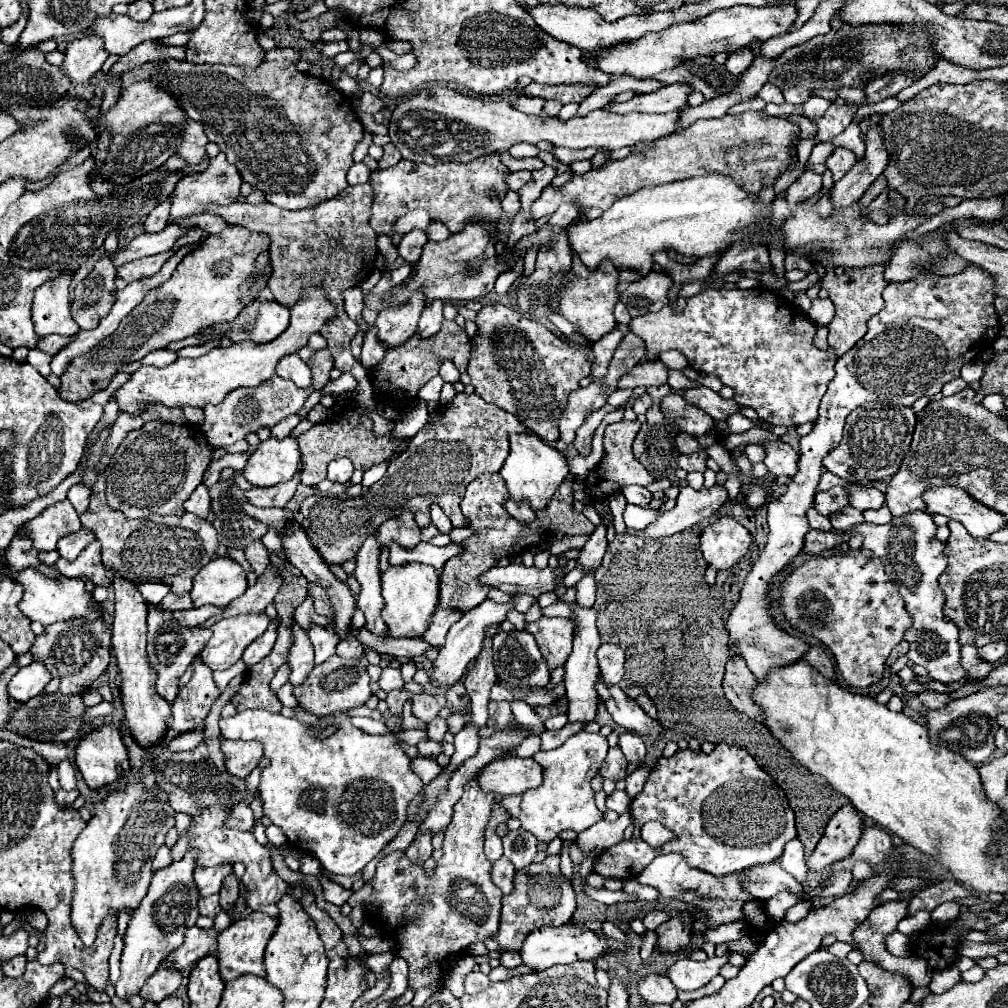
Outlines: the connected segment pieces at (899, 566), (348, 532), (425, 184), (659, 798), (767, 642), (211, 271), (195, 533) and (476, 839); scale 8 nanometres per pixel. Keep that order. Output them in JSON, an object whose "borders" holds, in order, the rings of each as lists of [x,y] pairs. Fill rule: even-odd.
{"borders":[[[[910,512],[908,516],[894,516],[890,524],[876,526],[868,522],[860,522],[846,530],[846,534],[862,536],[862,548],[868,548],[878,556],[888,572],[888,578],[896,584],[900,596],[906,602],[908,614],[912,616],[912,626],[904,634],[904,640],[910,642],[908,660],[920,664],[928,670],[930,678],[950,684],[962,680],[966,676],[960,666],[960,644],[958,644],[958,628],[944,620],[944,596],[938,584],[938,576],[946,568],[944,560],[944,542],[936,538],[936,522],[928,512]]],[[[460,392],[450,404],[442,404],[434,416],[434,426],[422,428],[410,446],[390,462],[388,472],[360,498],[340,500],[328,496],[308,496],[300,506],[300,524],[310,536],[312,546],[328,566],[342,566],[356,556],[364,538],[384,520],[398,516],[404,508],[412,510],[420,528],[430,522],[430,506],[436,502],[452,520],[452,526],[466,526],[460,500],[466,486],[482,472],[498,472],[508,456],[508,434],[526,428],[496,404],[484,402],[476,394]]],[[[492,152],[480,156],[468,164],[444,162],[444,164],[416,164],[400,160],[396,166],[374,170],[370,174],[370,186],[374,192],[370,226],[376,234],[392,236],[392,228],[400,216],[414,208],[424,208],[430,212],[432,220],[440,220],[448,226],[452,234],[462,232],[466,218],[480,216],[478,224],[484,224],[492,230],[492,238],[498,240],[498,220],[502,216],[502,198],[510,190],[506,184],[508,168],[504,168],[500,154]]],[[[720,742],[712,750],[712,754],[704,752],[698,754],[688,748],[688,750],[678,750],[670,758],[660,758],[652,768],[644,784],[644,790],[632,800],[630,814],[636,824],[634,836],[604,850],[600,858],[596,858],[594,862],[594,872],[598,872],[604,878],[618,878],[618,880],[628,880],[632,876],[636,878],[654,860],[654,856],[670,852],[684,854],[688,864],[698,870],[710,872],[714,876],[726,876],[756,864],[770,864],[778,860],[782,856],[784,844],[796,838],[796,818],[788,804],[788,798],[784,796],[784,790],[774,784],[774,780],[756,764],[756,760],[746,750],[728,746],[726,742]],[[648,820],[658,820],[668,830],[674,832],[674,838],[666,842],[660,850],[650,848],[640,838],[640,828]]],[[[970,266],[964,272],[954,274],[954,276],[934,276],[930,272],[928,274],[922,272],[922,276],[916,276],[914,280],[904,282],[904,284],[888,284],[882,292],[882,298],[884,298],[886,306],[868,320],[868,332],[864,334],[864,338],[860,342],[856,342],[856,346],[848,354],[838,358],[838,362],[834,366],[836,376],[828,384],[828,390],[820,402],[820,416],[814,422],[812,432],[800,438],[798,472],[796,472],[796,476],[790,478],[788,492],[768,504],[768,526],[770,526],[768,542],[766,542],[762,554],[758,556],[758,560],[754,562],[754,566],[742,586],[740,600],[732,608],[728,624],[726,624],[730,642],[740,650],[740,656],[746,660],[748,668],[752,670],[752,674],[756,678],[764,676],[768,672],[768,668],[772,668],[772,666],[790,664],[794,660],[800,660],[804,656],[804,650],[808,650],[808,644],[802,638],[790,636],[786,630],[782,630],[776,624],[772,610],[770,610],[770,594],[768,592],[770,592],[772,578],[780,570],[784,570],[804,548],[804,536],[810,530],[806,510],[814,502],[816,484],[818,484],[822,468],[824,468],[822,466],[824,456],[840,444],[846,416],[852,410],[856,410],[858,406],[862,406],[866,402],[874,402],[874,400],[878,400],[882,404],[892,404],[892,406],[912,406],[922,396],[934,398],[936,394],[940,394],[942,386],[946,382],[958,378],[960,368],[966,362],[972,362],[974,358],[978,358],[1000,332],[998,314],[994,310],[994,298],[996,298],[994,282],[992,282],[992,276],[978,266]]],[[[228,226],[220,234],[206,236],[198,250],[190,252],[174,270],[172,278],[152,292],[120,322],[120,328],[104,338],[92,352],[76,356],[72,364],[60,376],[60,388],[56,390],[62,400],[78,404],[88,400],[94,392],[108,388],[112,376],[122,366],[142,360],[148,352],[166,348],[170,342],[188,338],[218,322],[228,322],[242,310],[238,298],[238,286],[254,274],[254,260],[262,250],[270,248],[268,236],[244,234],[240,226]],[[166,316],[166,318],[164,318]]],[[[124,412],[116,418],[112,426],[112,434],[108,438],[106,456],[102,458],[102,466],[98,468],[98,480],[92,488],[90,506],[80,516],[80,520],[82,526],[92,530],[96,534],[96,540],[100,540],[102,562],[106,570],[114,570],[136,584],[164,582],[172,586],[174,594],[184,594],[192,588],[192,578],[196,576],[196,572],[204,564],[208,564],[216,554],[218,538],[214,526],[192,512],[186,512],[182,516],[152,516],[148,520],[126,520],[118,510],[112,510],[106,504],[106,496],[104,496],[104,468],[108,466],[116,446],[126,438],[130,430],[139,430],[144,423],[140,416],[124,416]]],[[[478,778],[468,780],[462,798],[454,804],[454,816],[442,846],[444,856],[436,864],[434,874],[428,876],[422,864],[412,864],[404,852],[390,852],[380,860],[376,876],[348,900],[350,906],[362,906],[368,914],[384,921],[381,924],[392,927],[386,936],[394,942],[394,956],[408,962],[408,986],[412,990],[440,984],[462,950],[494,938],[496,928],[500,928],[502,892],[490,880],[492,864],[484,854],[484,828],[492,804],[494,794],[484,792]],[[420,898],[428,898],[430,904],[422,904]],[[456,910],[464,910],[464,914]]]]}

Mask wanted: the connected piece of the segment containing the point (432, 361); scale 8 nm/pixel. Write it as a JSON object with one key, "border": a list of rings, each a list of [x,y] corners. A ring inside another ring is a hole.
{"border":[[[444,320],[442,322],[442,328],[440,332],[436,332],[434,336],[430,338],[418,338],[416,334],[410,336],[404,344],[400,344],[398,348],[392,348],[386,352],[384,360],[370,370],[370,378],[372,378],[372,384],[374,384],[374,390],[376,394],[392,394],[390,400],[392,404],[396,406],[406,406],[408,398],[414,398],[416,392],[430,380],[438,374],[438,368],[440,364],[450,358],[454,360],[456,368],[460,372],[466,370],[468,366],[468,358],[470,358],[470,338],[466,336],[464,328],[460,328],[456,322],[448,322]]]}

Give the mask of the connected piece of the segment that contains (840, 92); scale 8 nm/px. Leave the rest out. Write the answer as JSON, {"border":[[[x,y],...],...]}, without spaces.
{"border":[[[834,88],[836,96],[848,104],[860,104],[864,102],[864,92],[860,88]]]}

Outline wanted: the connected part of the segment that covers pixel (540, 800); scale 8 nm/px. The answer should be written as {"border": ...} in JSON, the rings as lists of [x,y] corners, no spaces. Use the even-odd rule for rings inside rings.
{"border":[[[582,730],[557,749],[534,754],[534,760],[544,768],[544,782],[540,788],[528,790],[522,796],[522,812],[518,816],[522,828],[532,832],[538,840],[550,842],[562,830],[582,832],[602,820],[604,816],[594,804],[594,790],[590,788],[590,782],[602,766],[606,752],[608,742],[604,736]]]}

